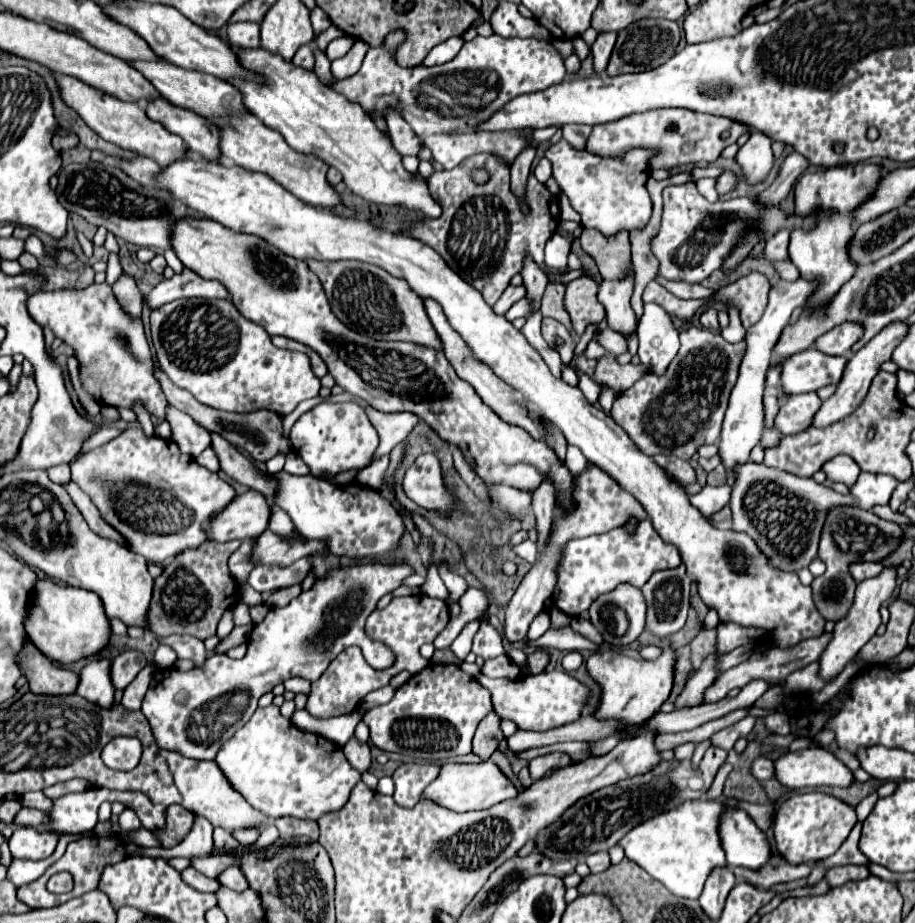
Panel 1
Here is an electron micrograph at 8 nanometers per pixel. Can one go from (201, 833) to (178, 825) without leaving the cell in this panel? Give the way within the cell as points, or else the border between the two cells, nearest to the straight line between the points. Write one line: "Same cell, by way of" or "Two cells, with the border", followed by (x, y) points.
Two cells, with the border (162, 846), (170, 849), (181, 844), (182, 840), (186, 838), (194, 827), (197, 816)

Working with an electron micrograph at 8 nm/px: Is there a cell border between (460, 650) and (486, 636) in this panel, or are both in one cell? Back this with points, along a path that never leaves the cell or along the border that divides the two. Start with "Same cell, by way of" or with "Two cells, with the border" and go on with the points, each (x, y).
Two cells, with the border (471, 651), (474, 636), (476, 635), (476, 632), (478, 632), (478, 630), (480, 629), (481, 622)

